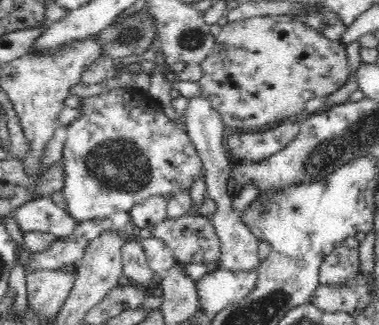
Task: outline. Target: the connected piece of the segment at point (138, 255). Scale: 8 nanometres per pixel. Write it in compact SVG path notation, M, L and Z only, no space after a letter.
M139 238L125 239L122 246L122 274L129 278L131 284L148 284L155 273L149 268L144 246Z

